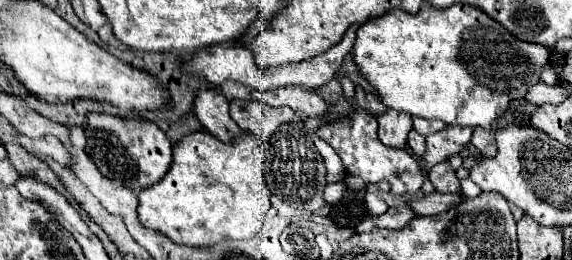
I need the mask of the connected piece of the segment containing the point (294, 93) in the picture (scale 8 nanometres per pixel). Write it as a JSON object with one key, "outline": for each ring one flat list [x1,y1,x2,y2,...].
{"outline":[[283,87,283,89,275,89,275,91,259,91,259,93,253,91,251,95,253,95,253,99,265,101,271,107,289,105,307,117,325,115,329,109,329,103,323,97,319,97,315,91,305,91,299,87]]}

